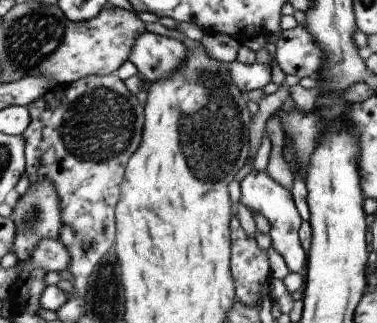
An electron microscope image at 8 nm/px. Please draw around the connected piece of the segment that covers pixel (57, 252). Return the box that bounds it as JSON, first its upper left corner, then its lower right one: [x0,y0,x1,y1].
[27,239,71,272]

